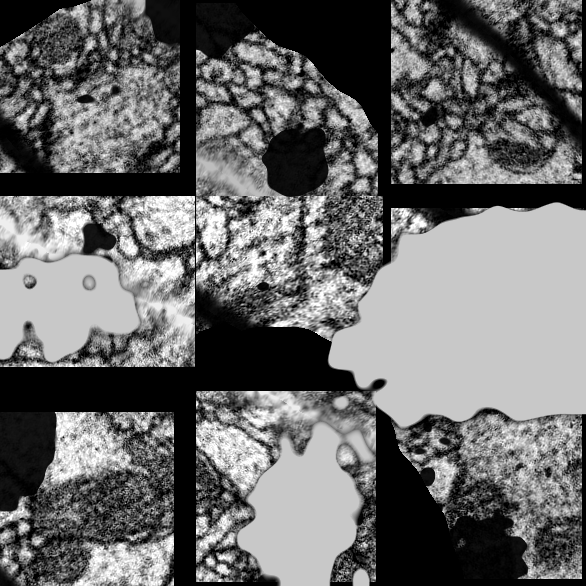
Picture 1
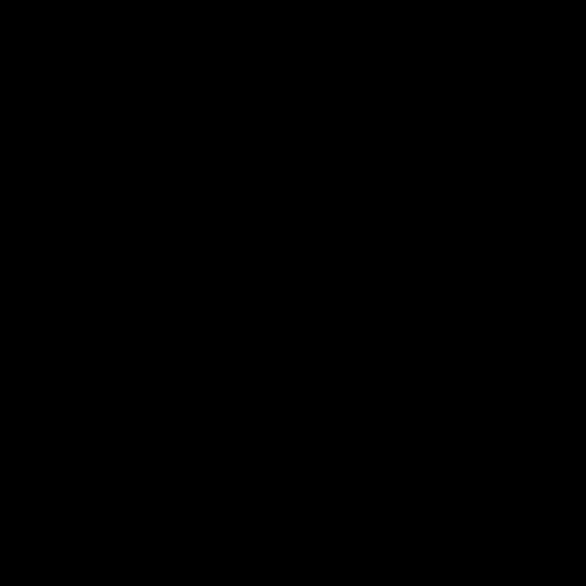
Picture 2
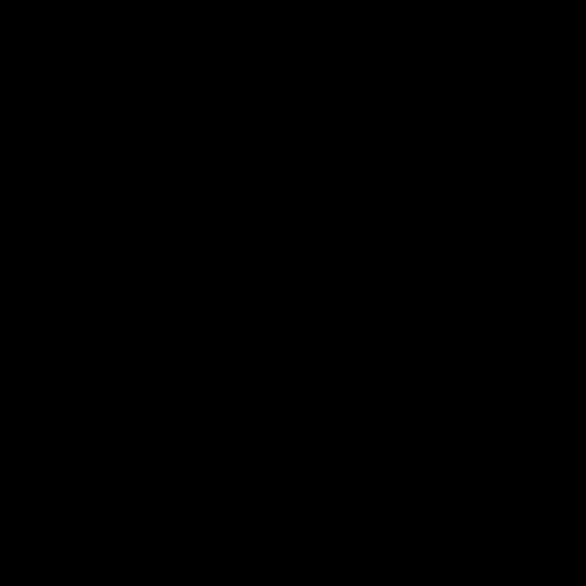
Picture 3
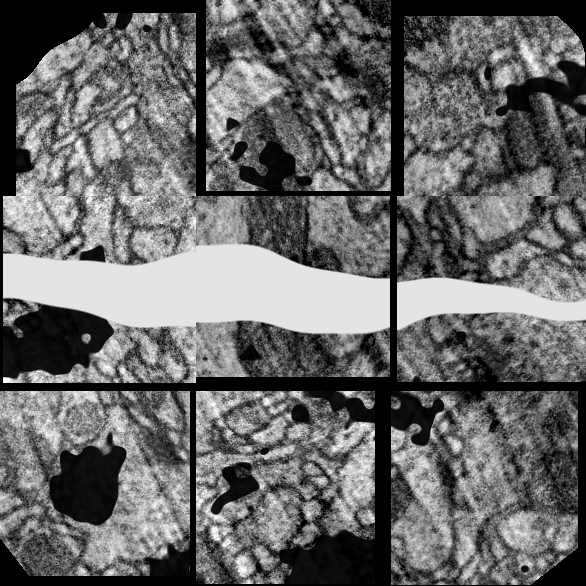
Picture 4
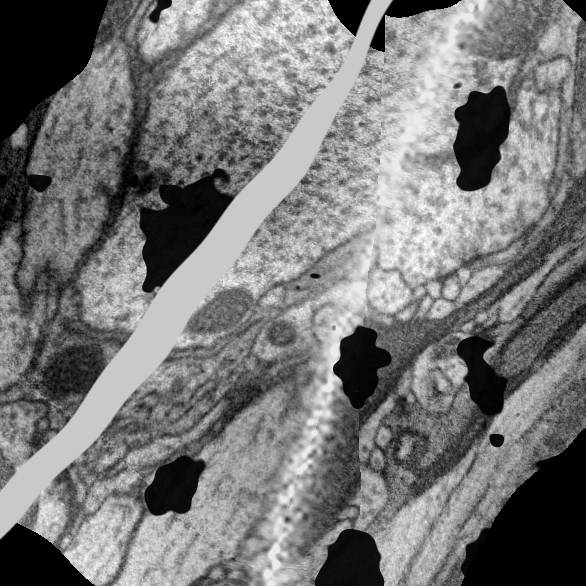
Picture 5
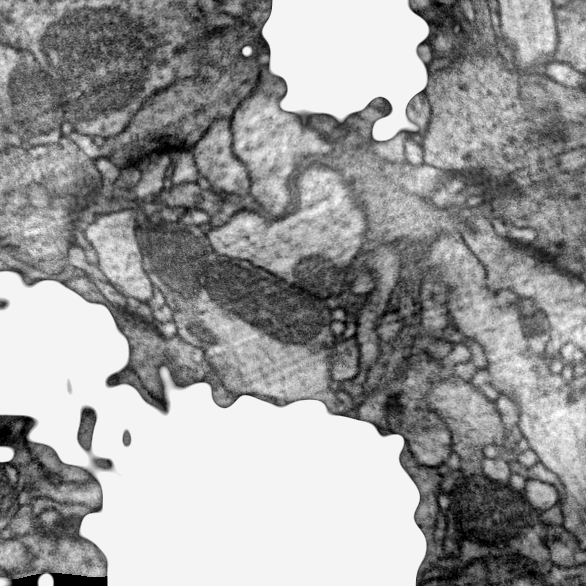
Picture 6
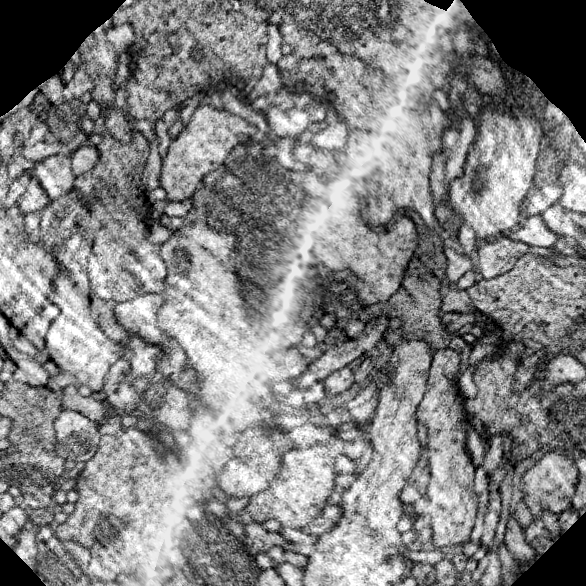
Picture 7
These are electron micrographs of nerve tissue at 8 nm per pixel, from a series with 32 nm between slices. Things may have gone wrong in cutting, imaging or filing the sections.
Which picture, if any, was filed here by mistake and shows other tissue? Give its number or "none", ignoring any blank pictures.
5

